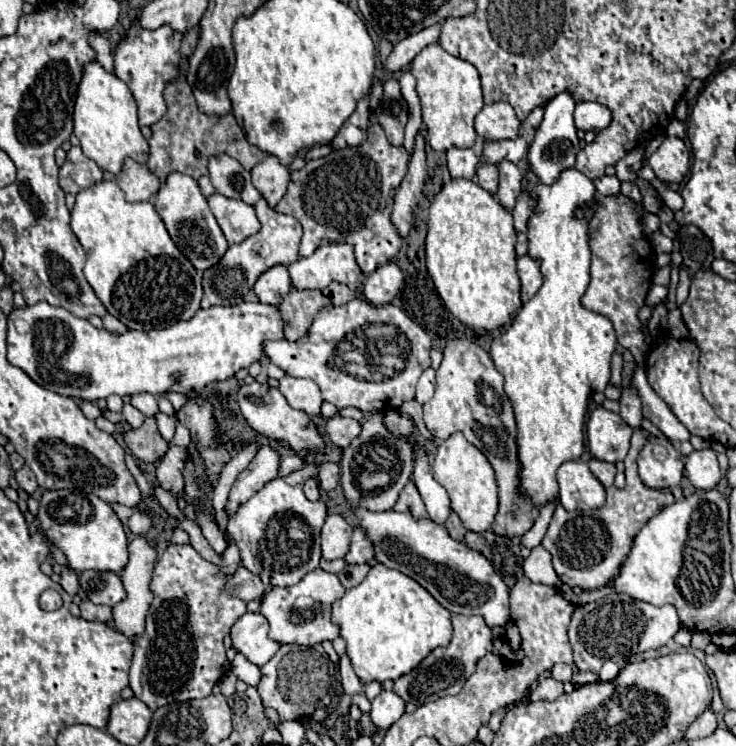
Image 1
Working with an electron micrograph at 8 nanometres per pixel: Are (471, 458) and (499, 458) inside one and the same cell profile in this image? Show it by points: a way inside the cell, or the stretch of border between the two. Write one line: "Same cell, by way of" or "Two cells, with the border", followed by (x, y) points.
Two cells, with the border (437, 441), (446, 440), (455, 432), (462, 432), (464, 437), (474, 447), (477, 447), (484, 453), (490, 465), (492, 465), (498, 486), (498, 498)

